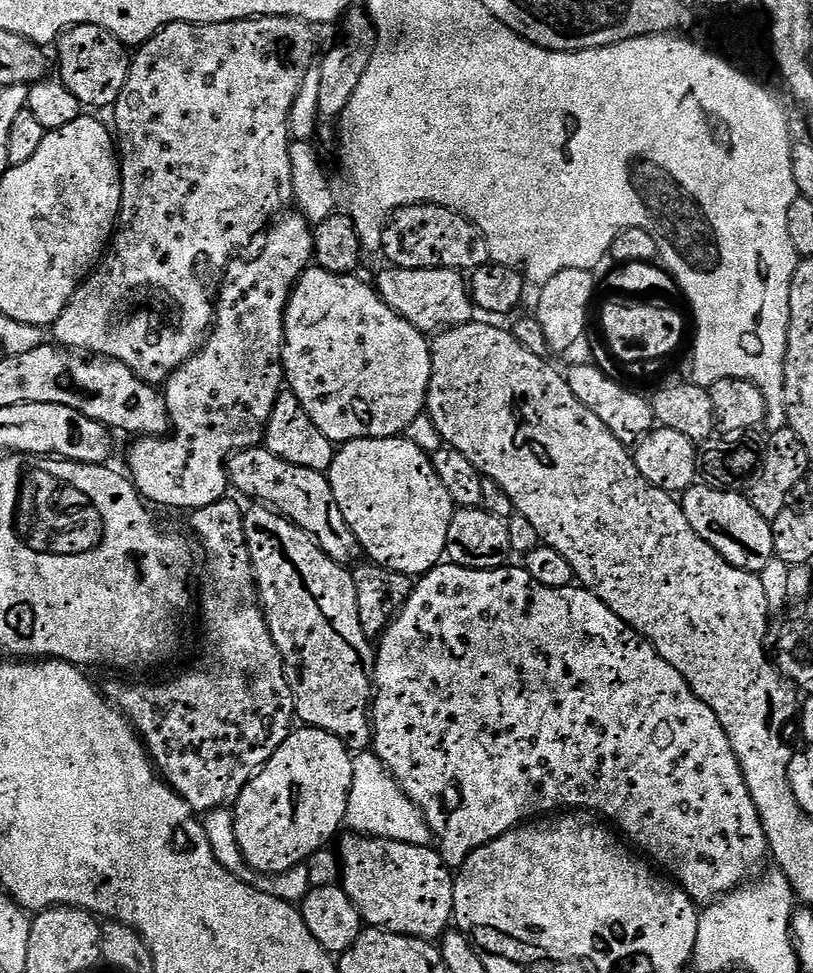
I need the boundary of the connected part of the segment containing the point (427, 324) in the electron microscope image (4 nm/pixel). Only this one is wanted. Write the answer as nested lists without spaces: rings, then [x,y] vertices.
[[[385,267],[374,287],[380,297],[419,332],[436,334],[445,328],[457,328],[473,323],[478,309],[472,302],[469,281],[463,271],[454,268],[397,268]]]

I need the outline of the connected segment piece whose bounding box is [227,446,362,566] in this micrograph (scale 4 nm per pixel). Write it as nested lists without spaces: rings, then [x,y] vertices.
[[[267,447],[243,448],[228,459],[228,479],[231,487],[236,488],[244,496],[253,496],[253,501],[267,506],[280,513],[292,523],[299,526],[308,536],[316,541],[316,545],[330,559],[345,566],[351,565],[362,549],[356,540],[354,530],[346,526],[346,518],[342,518],[342,510],[338,510],[338,502],[334,502],[334,490],[330,486],[327,475],[315,472],[302,466],[294,466],[282,458],[278,458]]]

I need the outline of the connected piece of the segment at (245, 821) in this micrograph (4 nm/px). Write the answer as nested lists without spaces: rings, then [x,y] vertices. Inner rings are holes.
[[[307,726],[297,727],[289,732],[288,737],[282,742],[282,746],[278,746],[278,750],[273,754],[263,768],[257,772],[256,776],[249,784],[240,791],[240,795],[234,801],[233,826],[237,832],[238,846],[244,855],[245,861],[248,863],[249,869],[257,874],[277,874],[284,871],[290,871],[295,864],[305,863],[307,857],[312,853],[321,851],[332,839],[337,839],[336,831],[346,824],[346,806],[350,798],[350,782],[352,781],[352,758],[353,753],[348,749],[339,738],[334,734],[330,734],[326,730],[318,730]]]

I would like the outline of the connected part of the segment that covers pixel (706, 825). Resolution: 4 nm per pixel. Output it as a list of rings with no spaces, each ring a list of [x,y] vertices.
[[[451,562],[437,564],[415,581],[408,601],[392,617],[391,624],[384,629],[374,648],[374,699],[370,705],[372,748],[398,786],[402,786],[406,795],[420,808],[444,863],[449,866],[463,864],[475,848],[489,844],[494,837],[533,818],[557,810],[587,810],[605,821],[613,820],[608,822],[615,825],[641,853],[649,852],[665,868],[665,873],[672,872],[668,873],[671,879],[697,905],[707,906],[741,887],[763,862],[764,856],[766,860],[769,855],[768,839],[762,830],[754,798],[750,798],[750,790],[742,778],[730,738],[726,738],[726,730],[722,730],[722,722],[718,722],[718,714],[714,714],[714,710],[690,690],[686,678],[682,678],[682,674],[658,654],[652,643],[622,622],[622,618],[618,618],[618,614],[607,608],[593,592],[583,586],[542,586],[542,582],[530,578],[523,566],[512,567],[463,568]]]

